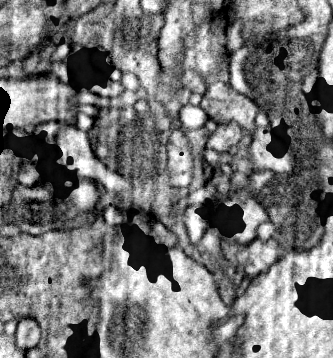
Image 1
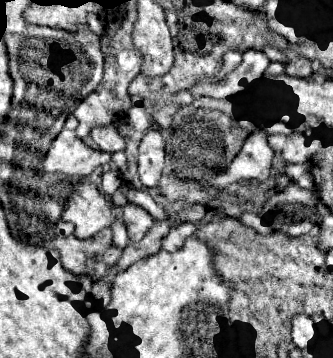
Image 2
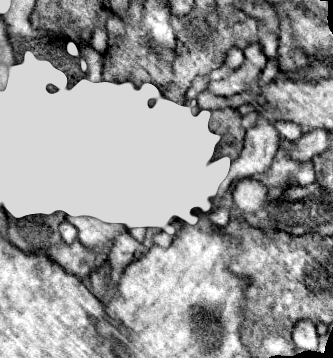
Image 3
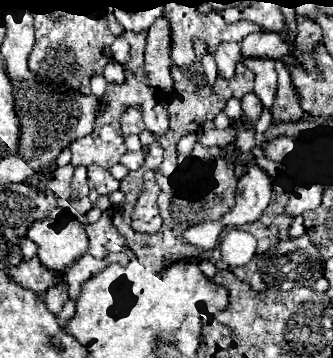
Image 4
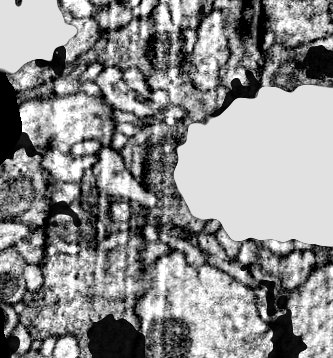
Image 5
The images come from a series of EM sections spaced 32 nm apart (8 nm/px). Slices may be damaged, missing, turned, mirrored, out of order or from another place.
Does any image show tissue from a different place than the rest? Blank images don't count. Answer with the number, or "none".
none

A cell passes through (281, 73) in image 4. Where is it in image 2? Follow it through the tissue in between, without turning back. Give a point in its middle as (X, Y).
(299, 67)

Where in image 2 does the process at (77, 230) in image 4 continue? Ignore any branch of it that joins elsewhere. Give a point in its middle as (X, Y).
(85, 207)

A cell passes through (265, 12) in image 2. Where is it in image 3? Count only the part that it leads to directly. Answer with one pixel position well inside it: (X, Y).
(319, 28)

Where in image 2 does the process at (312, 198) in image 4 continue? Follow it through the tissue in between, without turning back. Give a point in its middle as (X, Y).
(297, 148)

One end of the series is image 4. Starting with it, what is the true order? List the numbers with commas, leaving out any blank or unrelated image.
4, 3, 1, 5, 2

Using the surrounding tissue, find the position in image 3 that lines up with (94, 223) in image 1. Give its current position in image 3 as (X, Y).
(238, 223)

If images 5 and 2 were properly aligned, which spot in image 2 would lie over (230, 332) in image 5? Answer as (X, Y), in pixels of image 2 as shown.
(140, 317)

